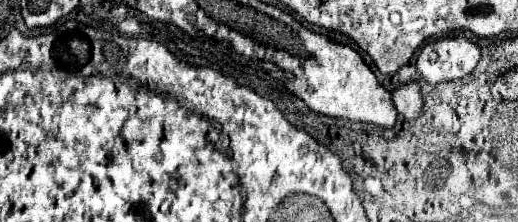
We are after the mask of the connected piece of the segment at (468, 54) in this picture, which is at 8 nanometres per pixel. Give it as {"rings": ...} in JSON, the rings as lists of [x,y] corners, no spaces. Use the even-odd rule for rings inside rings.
{"rings":[[[446,37],[424,45],[416,65],[420,77],[432,85],[456,81],[474,71],[480,61],[480,51],[466,37]]]}

